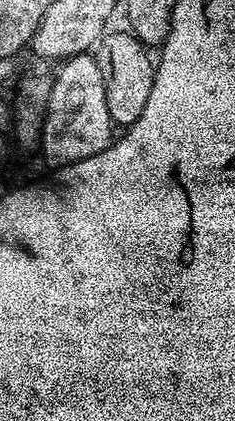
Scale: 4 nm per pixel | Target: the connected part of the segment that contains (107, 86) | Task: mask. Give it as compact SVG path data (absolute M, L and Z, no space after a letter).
M106 32L93 51L96 64L100 64L100 80L104 80L104 100L108 100L108 116L115 127L125 128L140 120L140 112L148 101L154 83L155 59L151 51L130 32Z

